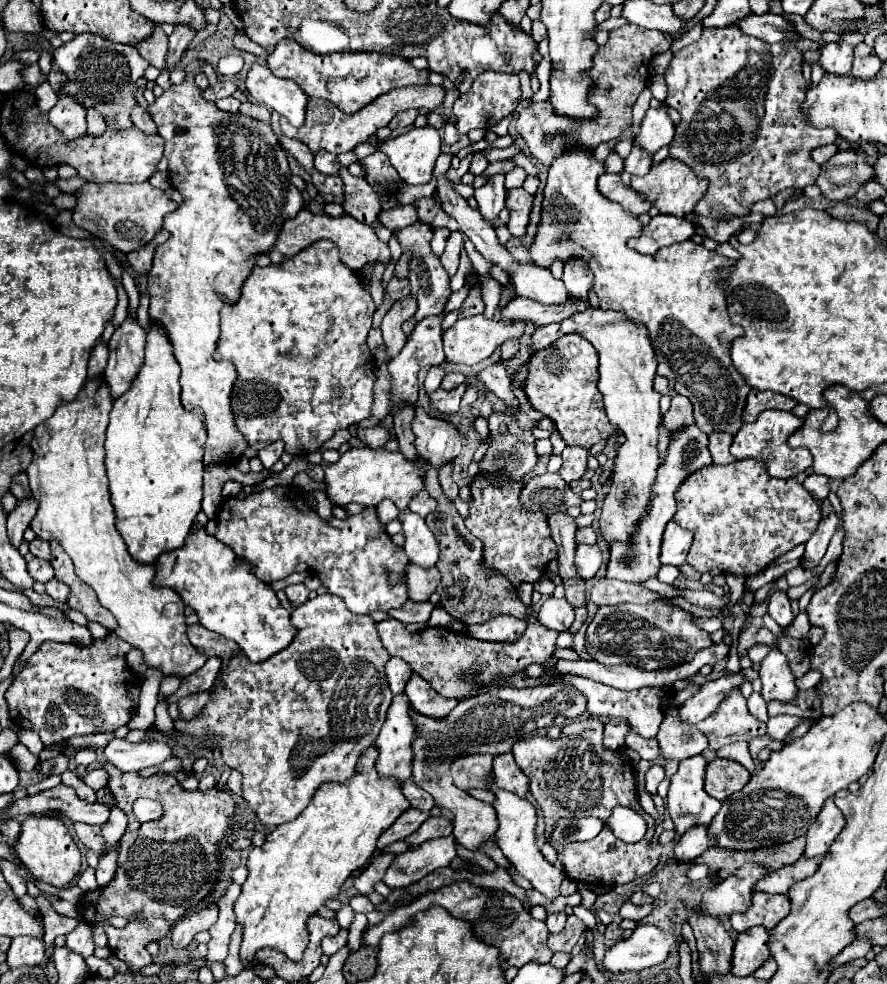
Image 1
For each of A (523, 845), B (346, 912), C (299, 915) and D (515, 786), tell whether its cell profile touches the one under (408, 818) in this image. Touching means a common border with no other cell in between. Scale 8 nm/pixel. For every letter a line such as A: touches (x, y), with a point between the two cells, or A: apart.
A: apart
B: apart
C: touches (389, 827)
D: apart

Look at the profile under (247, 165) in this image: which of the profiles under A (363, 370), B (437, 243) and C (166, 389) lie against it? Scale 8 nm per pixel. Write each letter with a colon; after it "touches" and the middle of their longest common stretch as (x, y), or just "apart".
A: touches (234, 381)
B: apart
C: touches (180, 387)

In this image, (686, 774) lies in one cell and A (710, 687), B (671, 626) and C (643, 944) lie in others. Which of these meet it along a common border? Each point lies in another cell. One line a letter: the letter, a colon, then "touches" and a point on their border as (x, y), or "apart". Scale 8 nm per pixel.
A: apart
B: apart
C: apart

